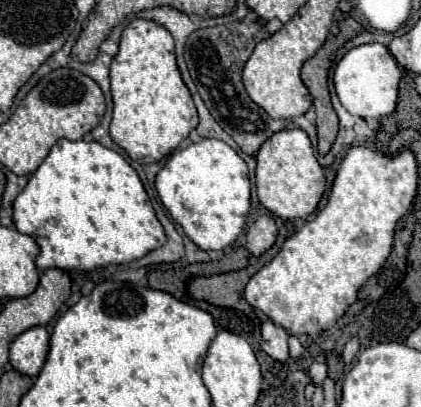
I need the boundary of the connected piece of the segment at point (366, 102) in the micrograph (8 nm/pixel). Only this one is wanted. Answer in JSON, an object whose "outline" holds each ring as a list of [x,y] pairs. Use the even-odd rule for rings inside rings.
{"outline":[[[367,43],[349,49],[337,63],[333,83],[341,105],[357,117],[379,119],[391,115],[397,103],[397,87],[403,76],[403,68],[397,65],[395,57],[381,43]]]}

